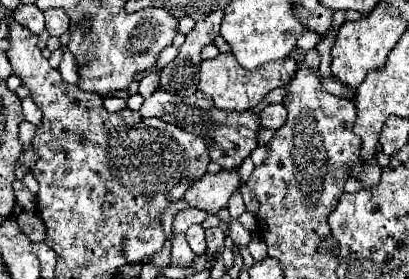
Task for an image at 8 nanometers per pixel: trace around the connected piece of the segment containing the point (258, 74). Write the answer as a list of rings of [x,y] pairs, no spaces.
[[[222,53],[218,55],[216,59],[208,59],[208,61],[202,61],[200,65],[200,81],[198,81],[198,89],[212,97],[214,105],[218,109],[230,109],[230,111],[248,111],[252,107],[256,107],[272,89],[278,89],[278,87],[284,87],[292,75],[296,73],[298,69],[298,63],[292,59],[292,57],[286,57],[282,61],[274,61],[272,65],[264,65],[264,67],[258,67],[254,71],[246,71],[244,67],[238,65],[236,57],[232,57],[230,53]]]

